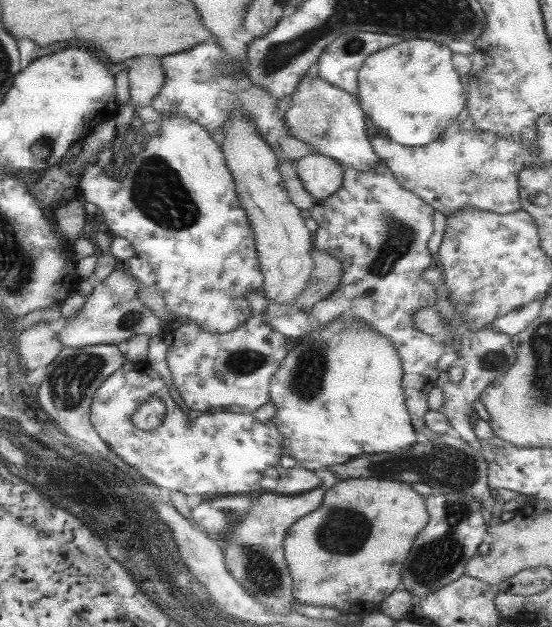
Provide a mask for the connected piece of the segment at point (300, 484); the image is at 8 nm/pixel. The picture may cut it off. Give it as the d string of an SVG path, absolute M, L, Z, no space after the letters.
M296 465L288 468L286 473L279 475L272 492L282 495L296 495L316 489L326 478L313 471L298 468Z

